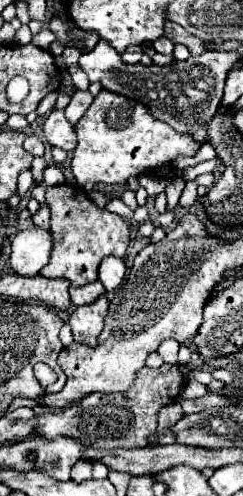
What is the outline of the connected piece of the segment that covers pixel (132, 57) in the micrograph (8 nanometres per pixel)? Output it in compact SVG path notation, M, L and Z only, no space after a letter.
M133 45L133 47L127 47L123 53L121 53L123 61L125 63L139 63L139 59L143 57L143 49L139 45Z

